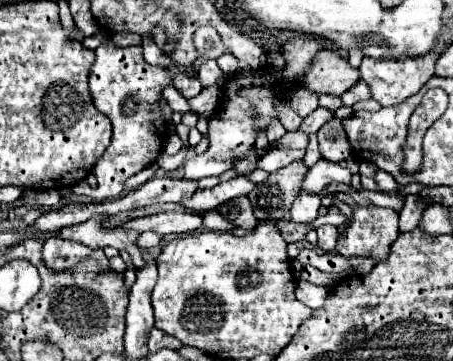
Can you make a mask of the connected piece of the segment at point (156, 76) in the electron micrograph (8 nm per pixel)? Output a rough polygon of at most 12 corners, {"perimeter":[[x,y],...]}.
{"perimeter":[[141,47],[95,49],[89,89],[113,123],[95,163],[97,189],[119,197],[127,177],[155,163],[167,139],[159,97],[167,69]]}

